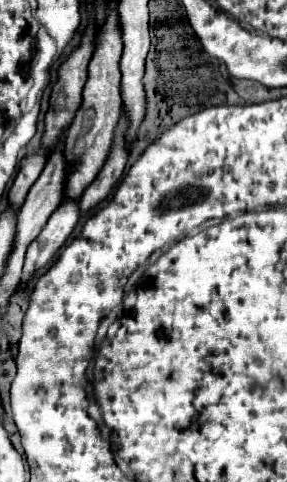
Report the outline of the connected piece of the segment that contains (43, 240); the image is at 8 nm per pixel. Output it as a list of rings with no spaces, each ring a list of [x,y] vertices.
[[[79,200],[63,202],[63,206],[59,206],[51,214],[43,232],[27,248],[21,286],[27,286],[29,280],[33,278],[33,274],[53,260],[57,250],[65,244],[65,240],[73,232],[77,220],[79,220]]]

